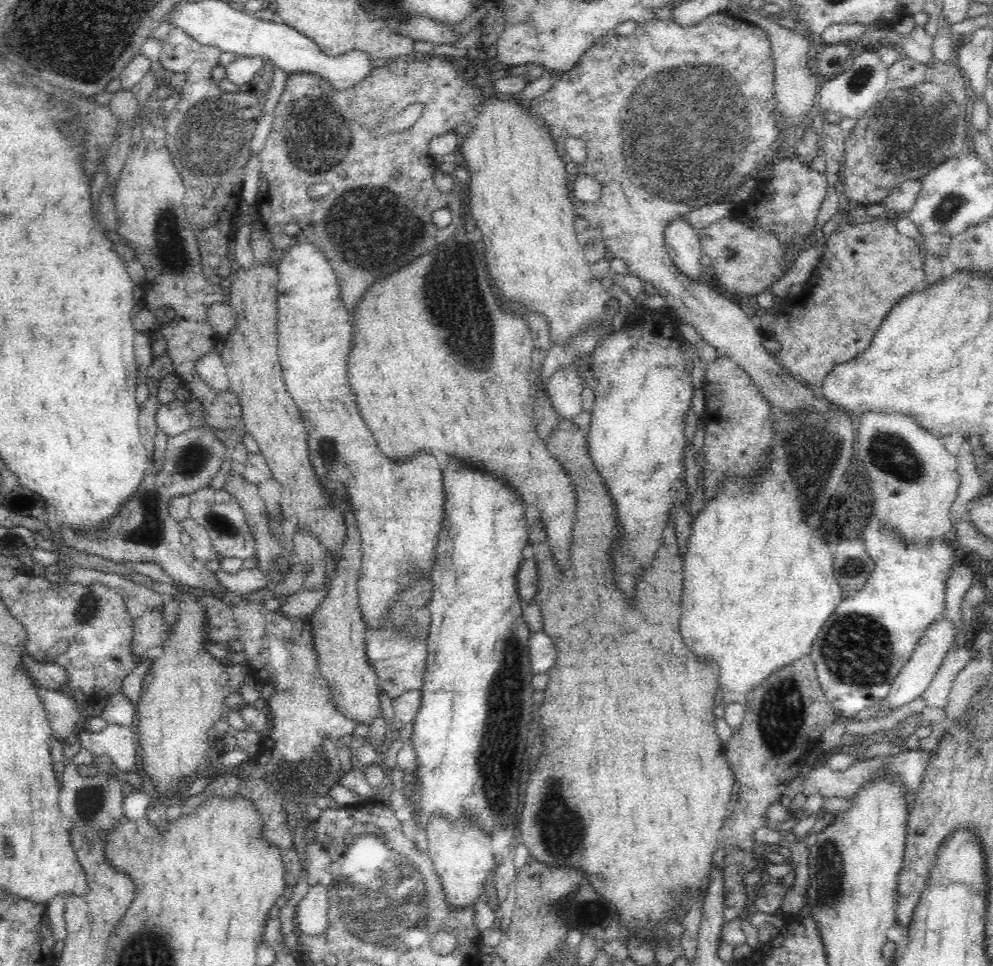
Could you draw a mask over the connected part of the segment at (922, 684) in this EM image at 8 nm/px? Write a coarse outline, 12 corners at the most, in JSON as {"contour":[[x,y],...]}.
{"contour":[[942,616],[931,624],[890,692],[864,722],[877,722],[928,688],[956,636]]}

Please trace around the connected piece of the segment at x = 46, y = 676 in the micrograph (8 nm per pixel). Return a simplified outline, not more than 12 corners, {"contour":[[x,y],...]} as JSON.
{"contour":[[20,654],[26,675],[38,687],[58,691],[68,682],[62,665]]}

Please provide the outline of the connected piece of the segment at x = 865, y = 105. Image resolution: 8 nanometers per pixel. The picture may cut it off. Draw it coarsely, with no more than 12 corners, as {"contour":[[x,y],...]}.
{"contour":[[877,50],[821,81],[816,122],[825,110],[858,121],[886,90]]}

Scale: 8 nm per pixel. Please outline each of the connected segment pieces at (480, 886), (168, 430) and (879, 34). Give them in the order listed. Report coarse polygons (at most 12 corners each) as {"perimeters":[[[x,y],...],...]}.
{"perimeters":[[[466,817],[429,818],[428,858],[446,907],[489,889],[490,835]],[[165,396],[154,418],[169,437],[190,429],[188,399]],[[923,11],[911,16],[918,25],[910,34],[870,31],[874,44],[894,45],[902,56],[934,66],[934,40],[924,30]]]}

